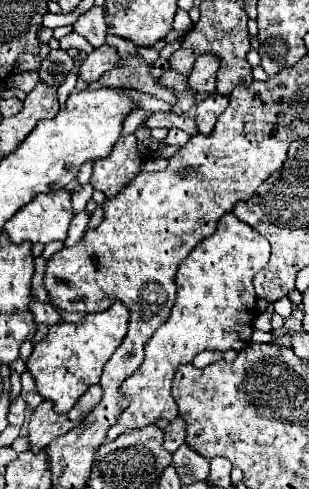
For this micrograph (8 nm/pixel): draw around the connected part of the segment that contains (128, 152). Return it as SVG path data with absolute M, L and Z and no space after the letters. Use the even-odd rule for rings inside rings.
M127 135L117 141L117 149L101 161L93 163L93 189L105 193L107 199L113 199L119 191L123 191L135 175L141 173L141 165L145 163L145 155L137 149L137 137Z

